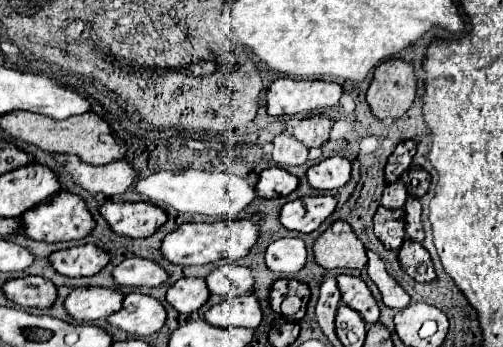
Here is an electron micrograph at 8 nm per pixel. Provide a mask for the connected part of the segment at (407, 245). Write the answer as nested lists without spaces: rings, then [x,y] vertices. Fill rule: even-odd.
[[[411,240],[403,242],[399,250],[399,264],[403,272],[407,272],[417,282],[431,282],[433,278],[437,278],[433,272],[433,262],[429,258],[429,252],[419,242]]]

